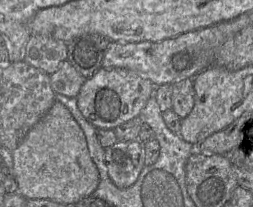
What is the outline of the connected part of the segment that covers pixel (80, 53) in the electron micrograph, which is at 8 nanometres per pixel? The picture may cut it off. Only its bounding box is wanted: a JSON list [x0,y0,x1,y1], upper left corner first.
[67,34,110,79]

